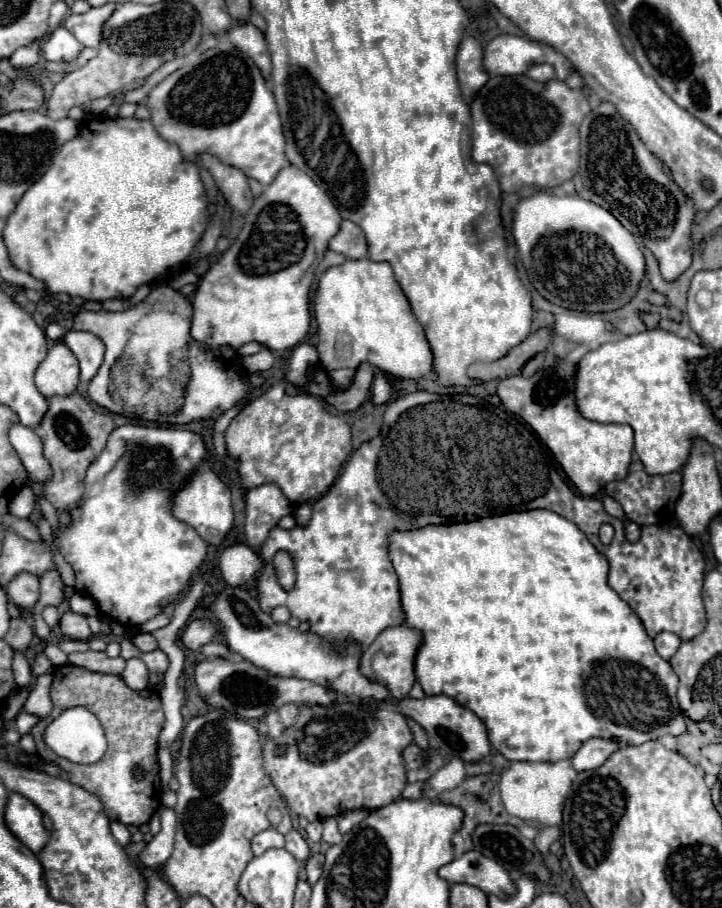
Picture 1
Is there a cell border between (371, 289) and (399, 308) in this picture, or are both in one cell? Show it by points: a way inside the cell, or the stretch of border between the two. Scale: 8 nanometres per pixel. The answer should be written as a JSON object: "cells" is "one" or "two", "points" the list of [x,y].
{"cells":"one","points":[[382,301]]}

